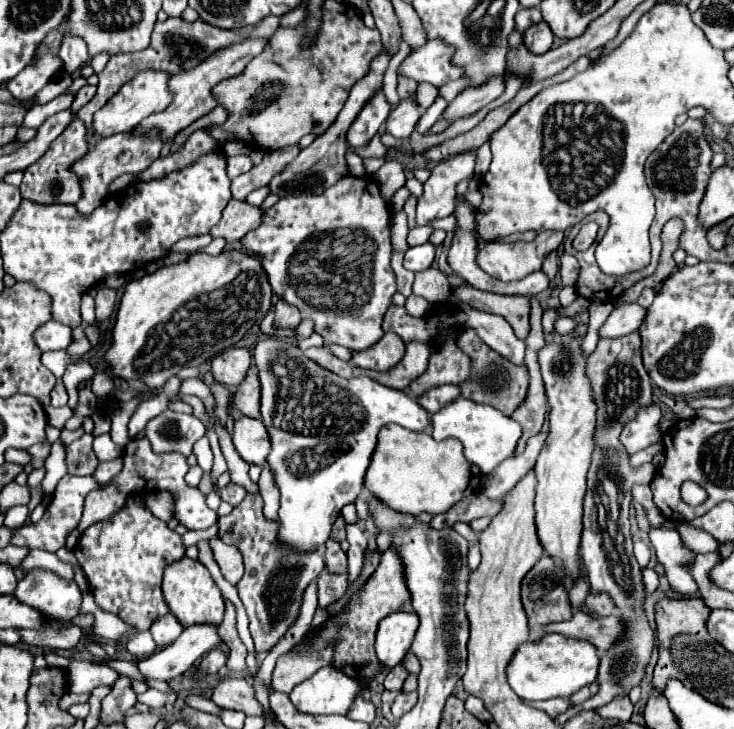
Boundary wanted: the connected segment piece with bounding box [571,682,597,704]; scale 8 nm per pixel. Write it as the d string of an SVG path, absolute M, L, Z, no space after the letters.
M597 682L589 684L587 688L581 688L575 696L571 696L571 702L573 702L573 704L583 704L583 702L585 702L585 700L589 700L595 692L597 692Z

